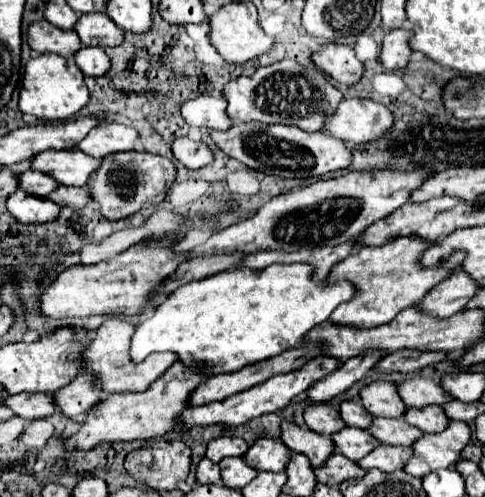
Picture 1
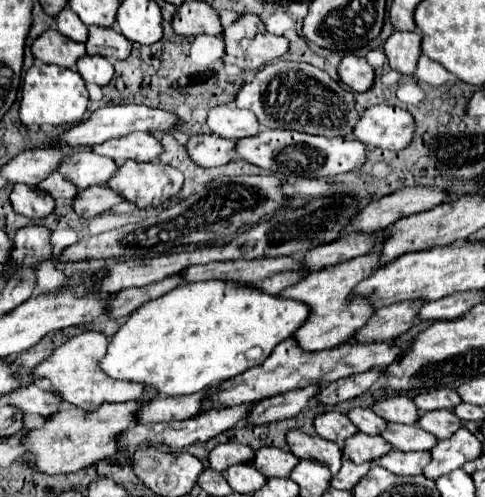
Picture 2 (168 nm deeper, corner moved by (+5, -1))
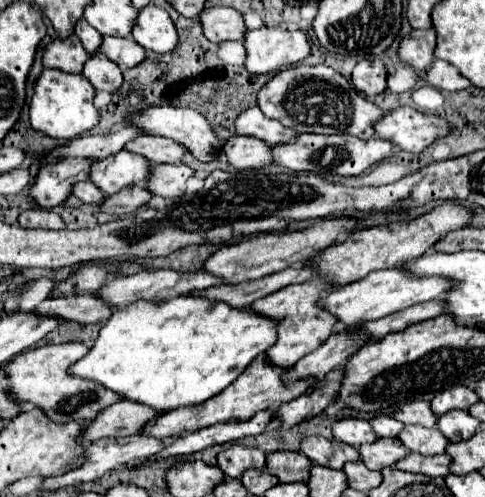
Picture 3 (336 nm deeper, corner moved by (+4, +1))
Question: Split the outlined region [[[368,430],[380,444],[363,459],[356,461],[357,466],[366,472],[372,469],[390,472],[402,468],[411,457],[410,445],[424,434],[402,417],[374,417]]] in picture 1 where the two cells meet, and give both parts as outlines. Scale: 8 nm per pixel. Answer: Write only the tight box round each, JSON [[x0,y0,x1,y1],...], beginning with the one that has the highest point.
[[369,417,424,446],[356,444,411,472]]

